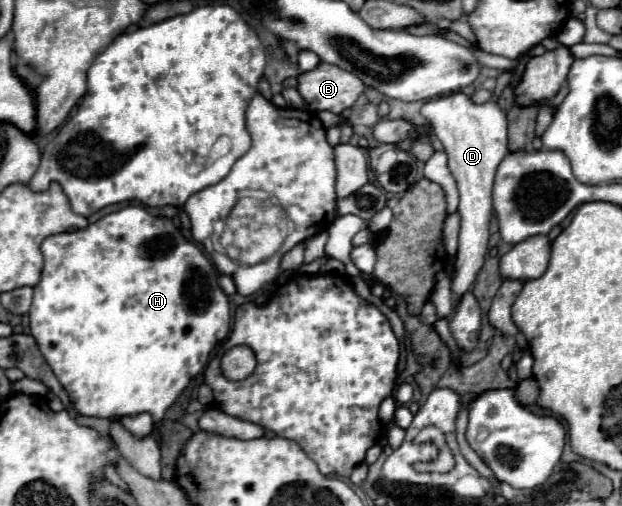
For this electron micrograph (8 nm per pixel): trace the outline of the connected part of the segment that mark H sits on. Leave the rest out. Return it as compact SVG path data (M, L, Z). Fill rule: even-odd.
M131 205L131 207L125 207L117 213L105 215L85 229L51 235L41 243L41 253L45 257L45 267L43 267L41 281L33 287L35 293L33 293L33 305L31 305L31 311L29 311L31 335L35 337L41 355L47 359L47 363L55 371L57 379L61 381L61 385L69 393L75 409L81 415L107 417L107 419L119 419L119 417L125 417L125 415L133 417L133 415L139 415L143 411L149 411L153 415L155 423L161 423L167 407L189 385L189 381L205 369L211 351L229 333L231 309L229 309L227 295L217 285L219 271L213 267L213 263L203 255L203 251L195 243L189 243L179 233L179 229L173 225L171 219L153 217L143 207L137 207L137 205Z

